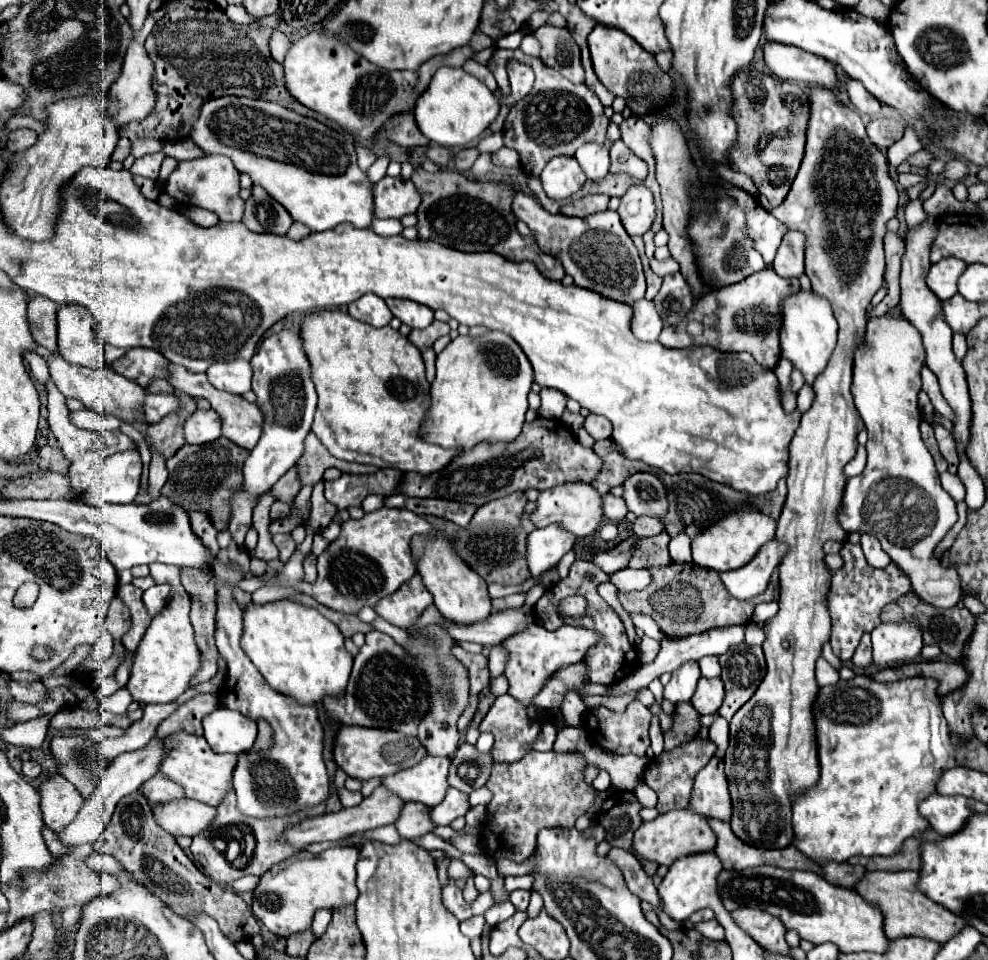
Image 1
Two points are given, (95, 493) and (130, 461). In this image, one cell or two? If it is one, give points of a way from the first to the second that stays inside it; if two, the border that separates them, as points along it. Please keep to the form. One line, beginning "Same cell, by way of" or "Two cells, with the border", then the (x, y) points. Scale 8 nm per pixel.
Same cell, by way of (114, 478)

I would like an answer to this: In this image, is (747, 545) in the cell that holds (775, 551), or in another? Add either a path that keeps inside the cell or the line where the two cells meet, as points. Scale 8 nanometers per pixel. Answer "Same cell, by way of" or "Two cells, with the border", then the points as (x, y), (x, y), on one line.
Two cells, with the border (719, 573), (736, 570), (736, 568), (745, 566), (754, 558), (763, 545), (766, 545), (775, 537)

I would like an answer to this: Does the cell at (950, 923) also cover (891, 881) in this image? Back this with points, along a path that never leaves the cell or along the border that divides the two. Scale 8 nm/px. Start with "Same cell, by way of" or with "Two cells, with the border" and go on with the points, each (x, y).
Same cell, by way of (915, 912)

